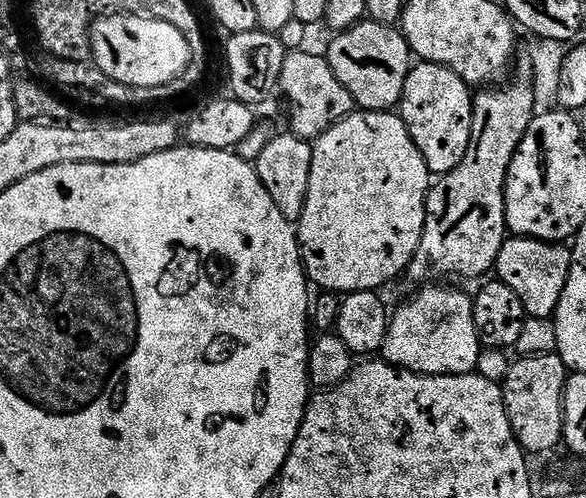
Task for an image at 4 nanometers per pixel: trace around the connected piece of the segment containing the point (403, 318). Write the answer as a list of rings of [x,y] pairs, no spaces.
[[[427,285],[404,307],[394,308],[387,325],[382,358],[418,375],[469,375],[479,363],[481,344],[473,325],[473,299],[455,285]]]

